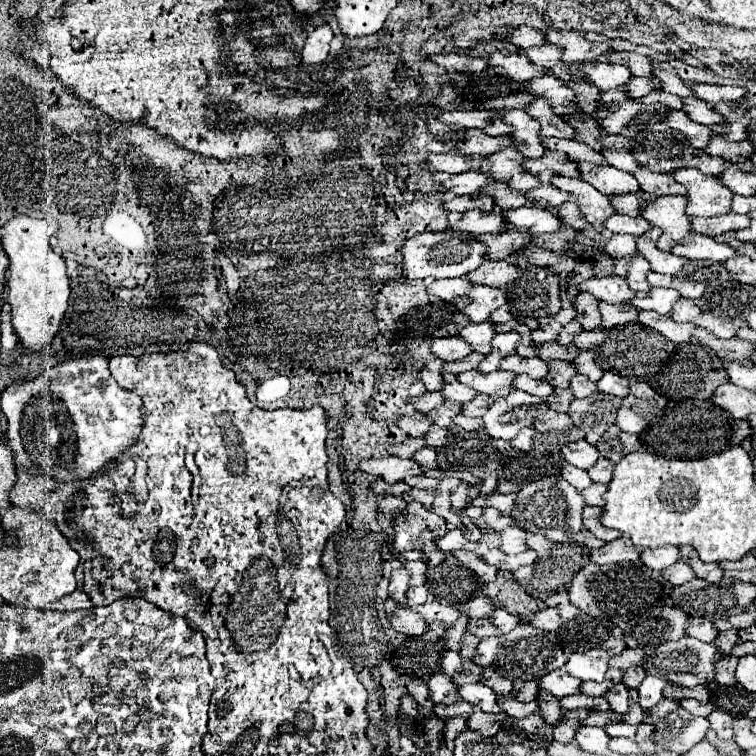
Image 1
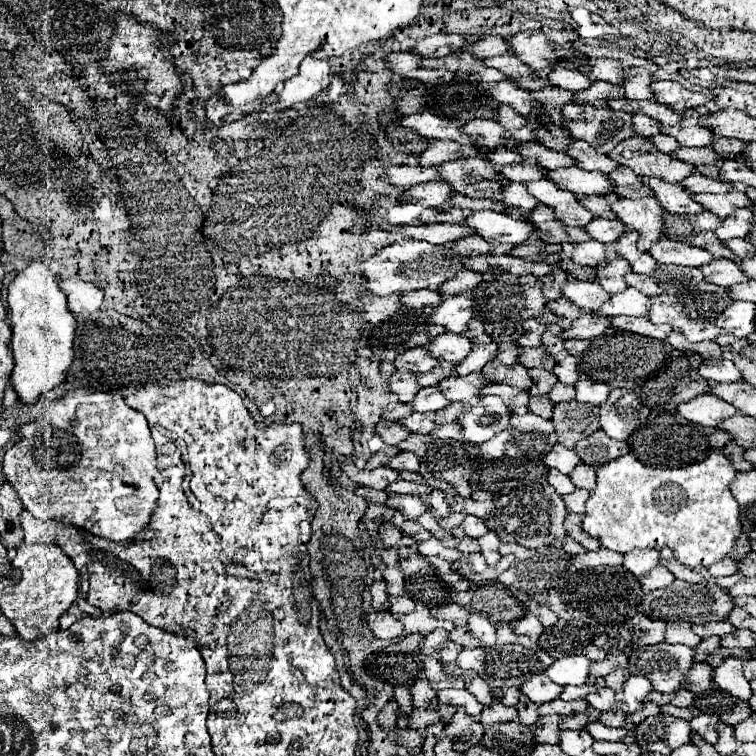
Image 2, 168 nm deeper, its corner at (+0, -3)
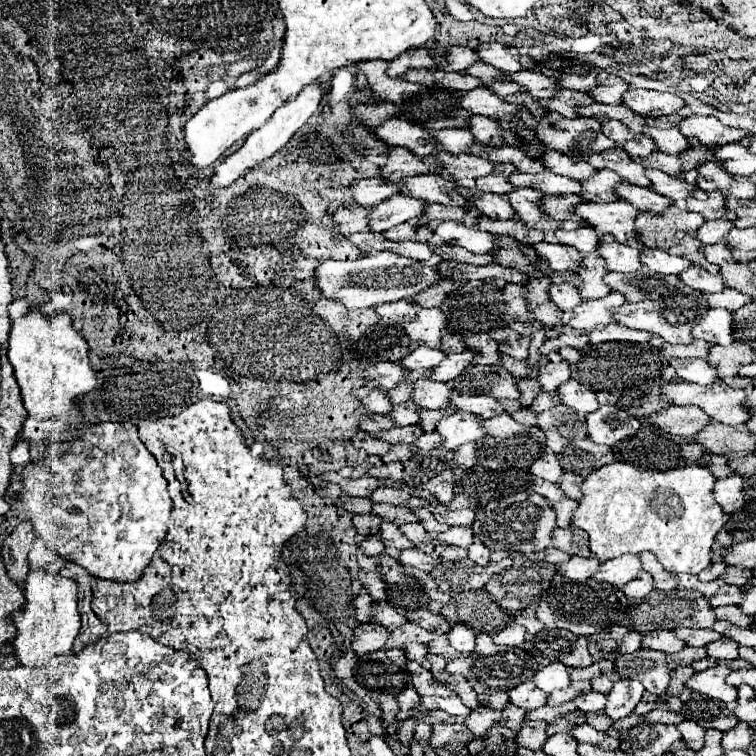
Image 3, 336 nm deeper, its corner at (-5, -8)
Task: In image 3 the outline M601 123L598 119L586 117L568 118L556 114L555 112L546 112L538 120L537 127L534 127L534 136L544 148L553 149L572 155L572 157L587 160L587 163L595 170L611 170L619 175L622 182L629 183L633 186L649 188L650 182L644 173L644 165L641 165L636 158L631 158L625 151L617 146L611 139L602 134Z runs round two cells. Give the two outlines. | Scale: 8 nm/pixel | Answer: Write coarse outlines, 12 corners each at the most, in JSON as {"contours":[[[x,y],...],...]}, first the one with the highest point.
{"contours":[[[546,112],[534,127],[544,148],[586,160],[614,149],[598,119]],[[617,146],[586,160],[622,182],[649,188],[644,165]]]}

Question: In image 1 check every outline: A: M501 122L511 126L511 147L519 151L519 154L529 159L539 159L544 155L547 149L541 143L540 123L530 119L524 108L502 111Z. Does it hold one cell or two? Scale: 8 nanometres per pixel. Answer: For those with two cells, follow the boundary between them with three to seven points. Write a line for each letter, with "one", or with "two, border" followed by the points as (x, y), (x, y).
A: one

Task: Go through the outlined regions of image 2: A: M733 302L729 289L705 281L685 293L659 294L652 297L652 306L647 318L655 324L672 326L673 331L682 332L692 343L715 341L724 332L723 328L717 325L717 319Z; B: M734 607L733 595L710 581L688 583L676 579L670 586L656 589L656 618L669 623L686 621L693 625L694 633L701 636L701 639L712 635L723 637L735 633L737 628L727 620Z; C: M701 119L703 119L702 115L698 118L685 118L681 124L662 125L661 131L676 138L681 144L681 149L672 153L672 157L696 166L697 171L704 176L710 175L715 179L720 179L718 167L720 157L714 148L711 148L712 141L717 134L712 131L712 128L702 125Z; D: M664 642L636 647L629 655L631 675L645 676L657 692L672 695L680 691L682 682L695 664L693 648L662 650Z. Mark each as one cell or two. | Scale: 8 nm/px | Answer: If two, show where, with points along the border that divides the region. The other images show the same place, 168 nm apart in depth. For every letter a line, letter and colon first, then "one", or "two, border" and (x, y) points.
A: one
B: two, border (726, 619), (709, 621), (692, 624)
C: two, border (710, 146), (695, 146), (681, 147)
D: one

